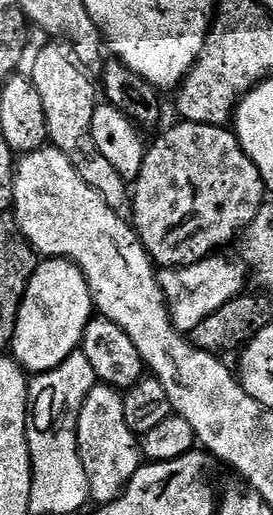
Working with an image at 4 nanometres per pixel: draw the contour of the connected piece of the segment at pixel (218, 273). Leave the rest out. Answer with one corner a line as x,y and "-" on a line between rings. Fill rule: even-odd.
211,255
195,265
186,265
182,269
162,269
158,273
158,282
166,296
166,303
170,306
170,317
179,333
193,334
194,329
200,327
208,315
212,315
212,311
220,311
220,307
232,299
243,296
245,289
242,288
246,285
246,277
248,281
248,273
235,261
225,261
222,255

